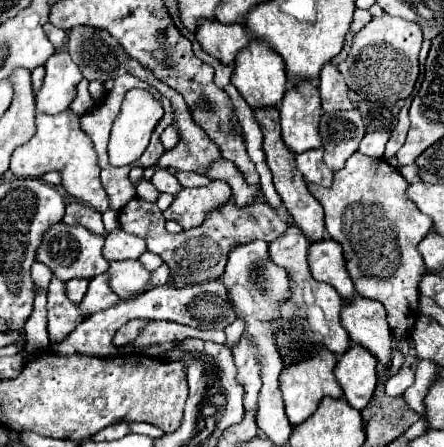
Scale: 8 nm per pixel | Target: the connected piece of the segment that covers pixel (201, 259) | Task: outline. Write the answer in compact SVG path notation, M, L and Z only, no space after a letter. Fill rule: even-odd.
M261 195L261 199L249 203L249 207L239 207L229 199L221 209L217 207L209 211L207 219L197 227L181 233L169 233L165 229L163 213L156 203L133 197L121 211L119 211L119 223L121 229L127 233L135 233L147 241L147 251L161 255L161 259L171 269L171 281L169 285L177 283L199 283L201 279L215 279L223 275L229 247L235 243L245 243L253 239L263 239L267 243L275 241L281 233L284 233L289 224L280 216Z

